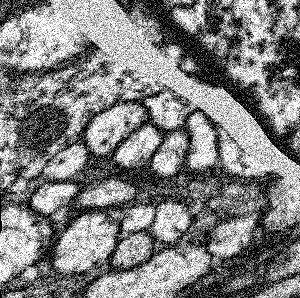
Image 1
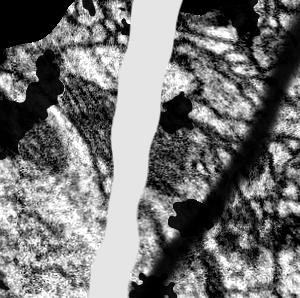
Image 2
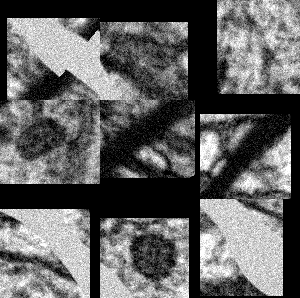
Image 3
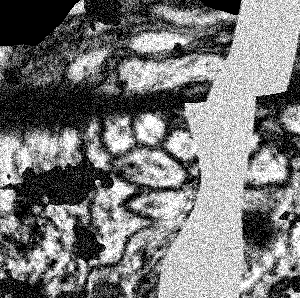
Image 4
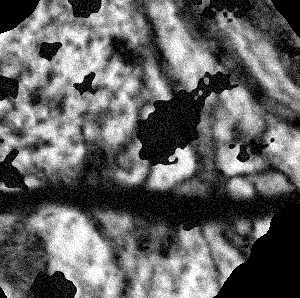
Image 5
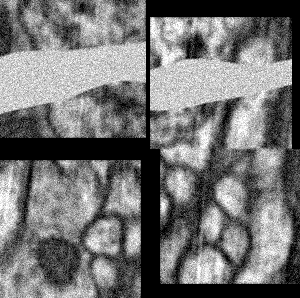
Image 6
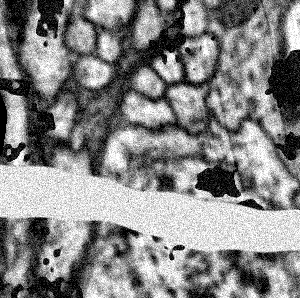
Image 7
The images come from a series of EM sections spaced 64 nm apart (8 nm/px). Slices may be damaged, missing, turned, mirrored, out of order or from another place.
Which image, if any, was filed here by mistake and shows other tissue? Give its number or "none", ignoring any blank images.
2

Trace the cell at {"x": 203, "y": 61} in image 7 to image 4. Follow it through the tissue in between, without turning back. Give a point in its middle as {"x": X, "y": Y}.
{"x": 271, "y": 166}

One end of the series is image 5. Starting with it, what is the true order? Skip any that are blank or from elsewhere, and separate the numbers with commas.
5, 6, 7, 1, 3, 4

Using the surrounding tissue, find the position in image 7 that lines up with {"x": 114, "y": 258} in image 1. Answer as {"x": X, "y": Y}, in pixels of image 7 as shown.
{"x": 81, "y": 21}

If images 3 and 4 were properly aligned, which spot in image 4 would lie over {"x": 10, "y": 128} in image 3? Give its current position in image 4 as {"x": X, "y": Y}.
{"x": 125, "y": 284}

